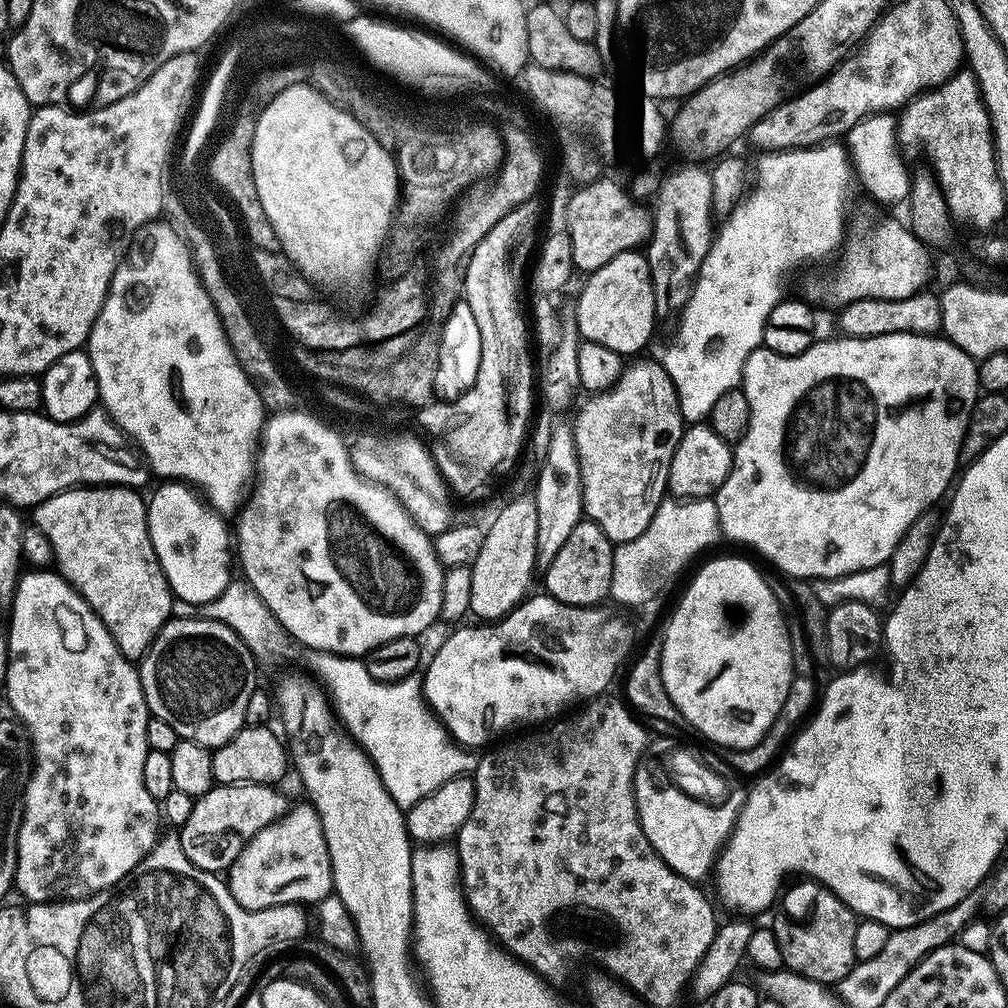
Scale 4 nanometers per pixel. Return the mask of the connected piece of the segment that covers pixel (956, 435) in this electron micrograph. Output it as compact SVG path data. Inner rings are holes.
M913 332L878 334L870 338L843 334L837 337L837 340L817 339L816 343L797 356L783 356L761 346L752 352L750 358L746 358L742 390L746 394L746 402L750 402L751 422L743 439L735 441L732 472L726 482L722 482L714 497L720 515L719 531L724 536L726 534L740 544L757 548L766 559L773 560L786 575L797 576L806 582L837 579L842 574L869 570L879 564L887 565L894 554L894 546L902 542L902 534L906 534L912 523L933 507L935 500L943 501L946 493L953 487L958 476L956 464L961 463L960 451L970 414L982 395L977 361L958 346L954 346L947 338L936 334L919 336Z

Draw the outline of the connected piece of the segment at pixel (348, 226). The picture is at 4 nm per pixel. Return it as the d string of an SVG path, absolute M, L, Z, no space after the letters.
M295 83L282 89L255 117L256 129L252 139L252 169L254 170L254 186L258 190L258 202L262 202L262 210L266 210L266 218L270 218L270 226L274 226L274 234L278 234L279 251L293 264L295 271L309 281L313 286L321 284L324 288L356 288L364 284L377 271L378 261L384 250L385 240L391 230L392 219L401 202L400 169L396 167L394 156L379 144L374 135L364 129L361 122L355 120L353 113L345 110L339 104L333 104L331 99L321 89L312 84Z

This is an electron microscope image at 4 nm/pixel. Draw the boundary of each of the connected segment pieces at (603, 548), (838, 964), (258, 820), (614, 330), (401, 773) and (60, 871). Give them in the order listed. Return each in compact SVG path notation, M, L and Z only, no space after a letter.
M581 519L580 524L570 530L570 538L566 538L562 550L554 554L554 562L543 569L547 595L553 596L558 602L579 608L603 605L609 599L611 590L613 547L612 541L606 538L604 531L594 521Z
M804 878L799 882L801 884L794 885L792 889L789 887L783 893L784 921L781 924L773 923L771 925L772 933L778 938L778 946L782 946L784 967L790 972L802 974L819 984L839 985L840 980L846 978L846 974L850 974L850 970L858 962L854 954L854 932L858 917L856 913L850 910L850 906L846 906L846 902L839 900L823 884L811 878Z
M216 784L193 803L190 810L190 818L179 825L178 835L180 845L198 866L207 872L217 874L227 873L232 864L242 854L242 850L266 826L270 826L278 818L282 818L288 812L290 800L271 784Z
M640 250L618 254L586 280L576 300L576 331L584 340L607 346L619 356L632 358L640 354L635 352L642 351L651 342L652 331L658 323L647 255Z
M317 652L311 658L315 679L322 685L337 721L372 759L390 798L400 808L409 810L456 776L475 773L477 753L455 743L424 703L424 686L419 675L383 684L370 678L363 659L336 656L332 652Z
M32 568L25 571L20 577L16 594L10 605L12 621L7 621L9 640L9 669L6 670L6 678L2 683L2 689L8 695L8 704L13 708L15 719L28 727L28 733L32 739L32 755L34 763L32 776L28 779L28 785L24 791L24 813L20 829L16 835L16 878L15 891L25 896L25 901L33 904L51 904L62 900L81 900L87 896L93 896L99 892L115 889L120 883L139 866L142 858L150 854L150 850L161 835L162 808L150 793L146 791L146 782L142 782L142 765L146 762L146 754L149 746L146 742L146 726L150 715L146 706L146 698L142 690L142 682L137 665L127 660L118 650L110 630L98 618L98 614L83 598L66 582L59 571L46 568Z

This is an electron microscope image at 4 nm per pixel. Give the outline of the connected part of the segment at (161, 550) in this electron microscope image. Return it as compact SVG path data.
M164 482L161 483L161 488L157 490L156 493L151 497L147 497L146 503L148 505L148 533L150 534L150 542L154 546L154 554L158 558L158 562L162 566L162 570L166 574L166 582L172 587L172 595L176 600L181 600L187 604L193 606L199 606L210 602L214 598L218 598L218 594L222 594L222 590L226 590L228 584L232 579L234 579L234 572L232 572L232 564L234 568L234 536L230 531L230 526L228 530L228 524L223 515L217 512L207 500L204 499L203 495L197 489L193 488L190 484L185 484L183 482Z

